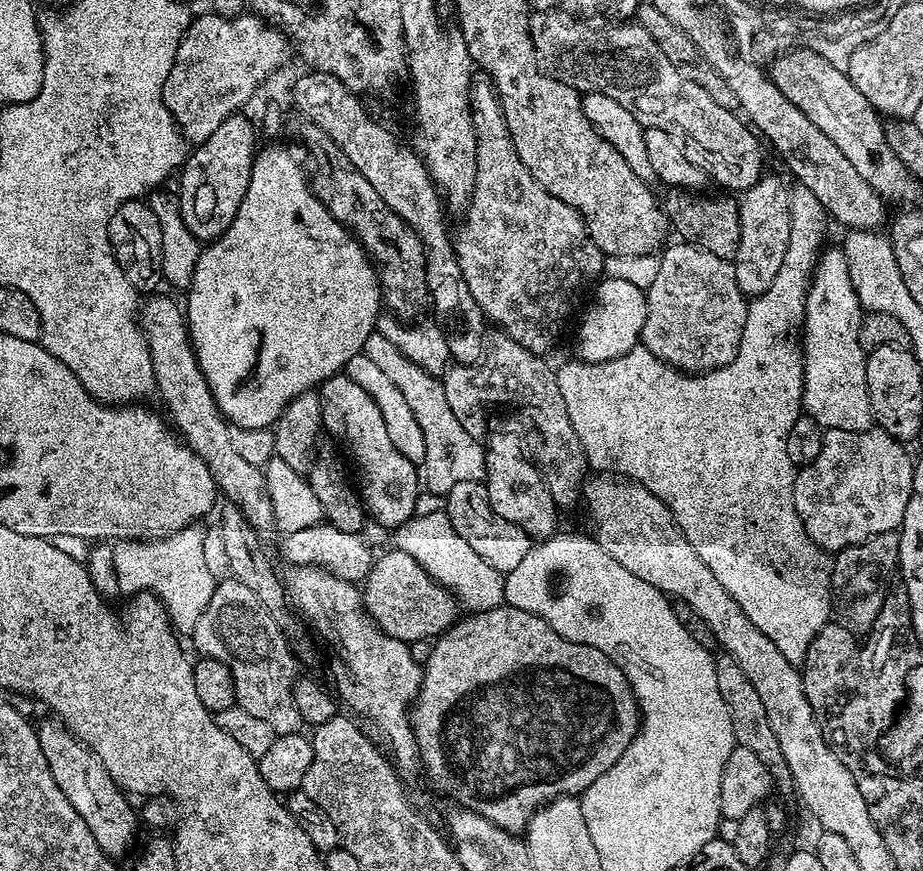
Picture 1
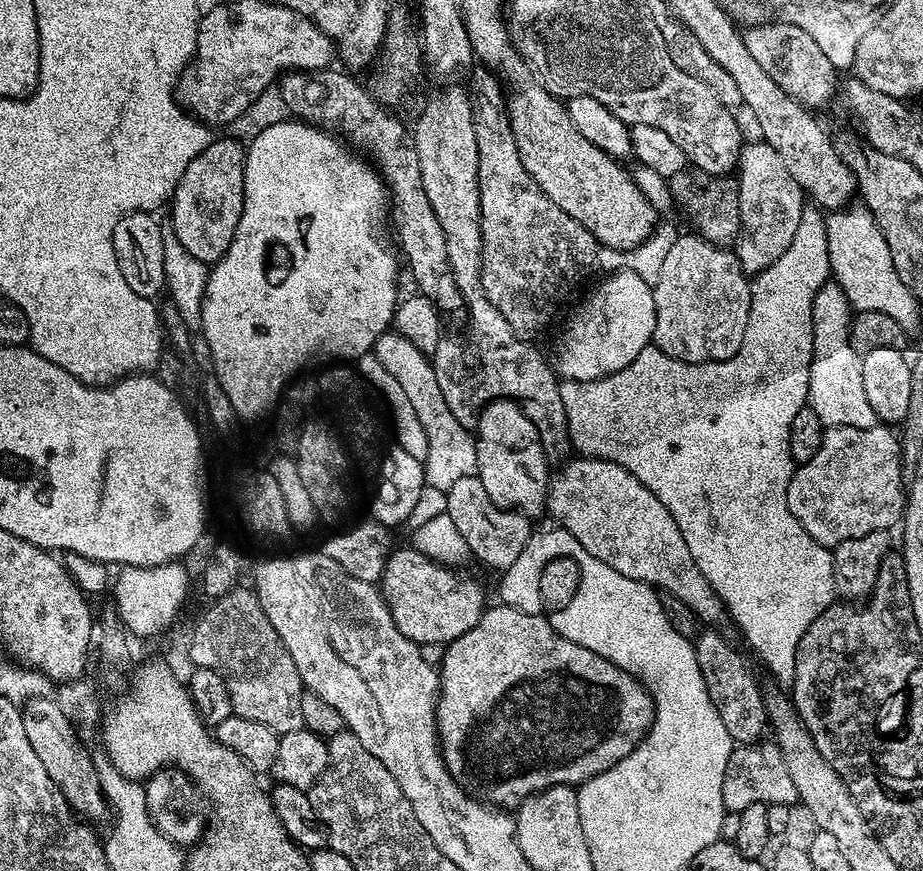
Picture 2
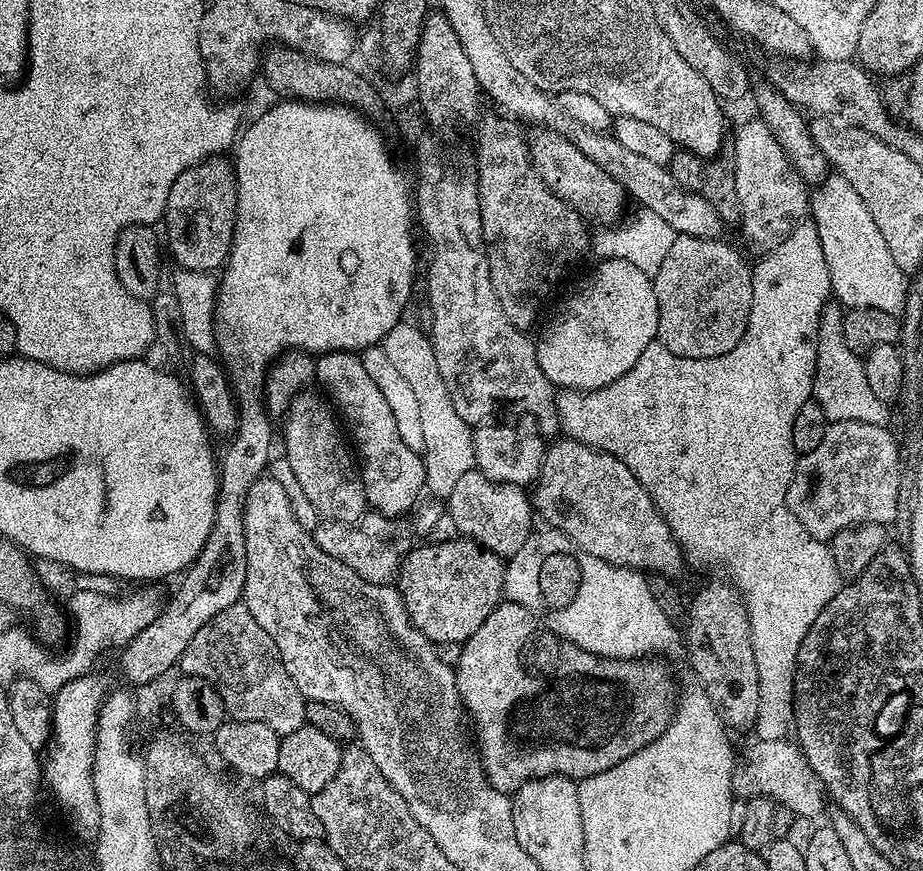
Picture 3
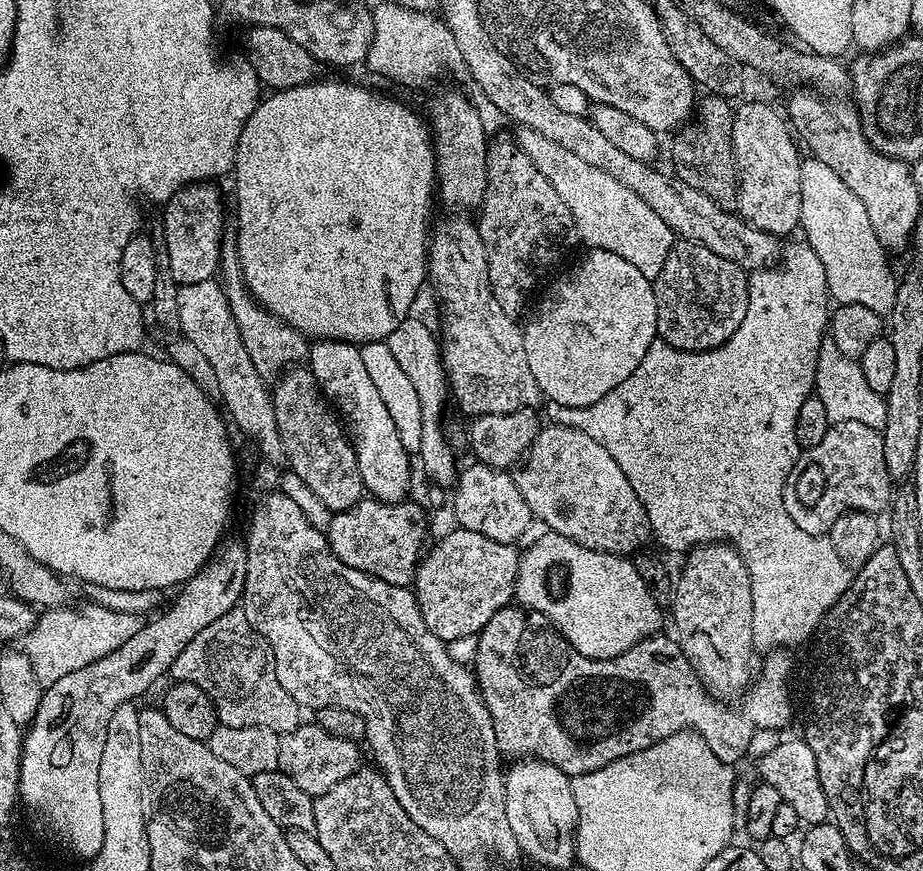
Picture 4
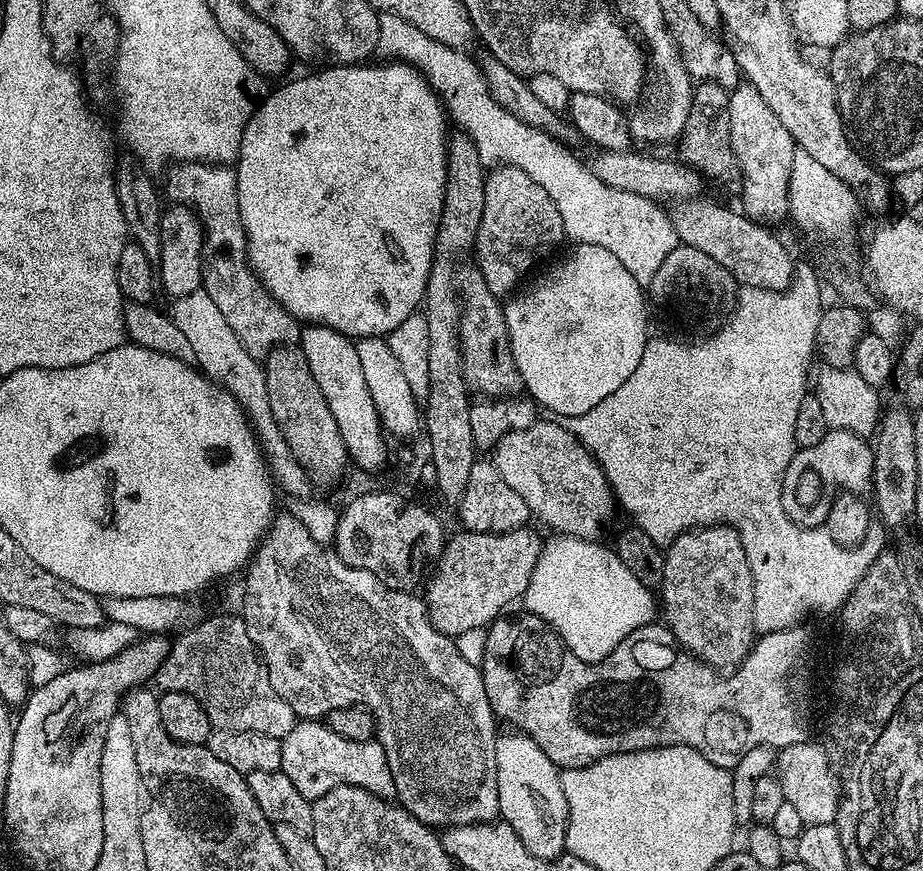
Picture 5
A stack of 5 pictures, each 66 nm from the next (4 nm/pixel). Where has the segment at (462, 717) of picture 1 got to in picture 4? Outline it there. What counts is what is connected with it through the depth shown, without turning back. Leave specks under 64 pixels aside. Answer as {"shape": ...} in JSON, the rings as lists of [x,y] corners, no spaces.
{"shape":[[[521,606],[500,608],[498,614],[494,614],[494,618],[490,618],[490,622],[486,622],[484,629],[476,636],[474,675],[476,678],[476,687],[480,689],[480,696],[484,699],[486,710],[490,712],[490,718],[492,721],[498,722],[496,724],[496,744],[500,748],[501,753],[505,757],[512,756],[511,758],[545,760],[547,764],[558,766],[558,770],[562,770],[571,778],[573,776],[581,776],[582,774],[590,774],[590,770],[598,770],[618,758],[626,758],[626,754],[634,754],[638,750],[646,750],[650,746],[654,746],[654,742],[662,742],[679,732],[694,730],[706,741],[712,753],[723,764],[736,766],[739,765],[738,762],[740,759],[745,759],[748,756],[748,747],[754,738],[754,734],[773,730],[784,730],[784,727],[791,722],[792,696],[788,693],[788,675],[792,672],[792,660],[787,656],[789,654],[787,651],[769,651],[765,655],[768,657],[765,658],[764,665],[761,668],[759,665],[758,675],[753,679],[748,691],[735,702],[728,703],[717,700],[716,697],[711,696],[704,689],[704,684],[696,677],[696,671],[693,670],[690,662],[682,654],[679,644],[676,643],[671,635],[664,635],[657,634],[648,636],[644,640],[639,640],[634,646],[630,646],[630,650],[626,650],[614,658],[599,660],[598,658],[590,658],[586,654],[574,650],[572,643],[541,612],[533,612],[532,609]]]}

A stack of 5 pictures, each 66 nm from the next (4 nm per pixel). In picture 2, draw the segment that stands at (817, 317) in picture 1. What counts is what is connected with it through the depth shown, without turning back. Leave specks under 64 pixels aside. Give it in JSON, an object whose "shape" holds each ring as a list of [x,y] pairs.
{"shape":[[[835,282],[823,284],[814,298],[814,354],[810,366],[810,386],[808,387],[807,407],[818,414],[818,418],[829,428],[854,426],[855,428],[874,428],[878,421],[870,402],[866,398],[866,389],[862,386],[862,362],[860,356],[850,346],[850,330],[854,309],[846,294]]]}

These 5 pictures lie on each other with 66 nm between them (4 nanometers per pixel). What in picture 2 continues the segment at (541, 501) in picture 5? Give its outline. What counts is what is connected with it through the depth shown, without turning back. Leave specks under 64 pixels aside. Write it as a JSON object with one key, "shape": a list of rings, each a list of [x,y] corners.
{"shape":[[[581,455],[580,460],[569,459],[568,465],[565,468],[555,469],[554,475],[551,477],[548,486],[548,507],[547,515],[552,515],[557,525],[563,528],[565,532],[570,533],[573,538],[582,546],[582,550],[586,550],[590,554],[594,554],[594,558],[598,558],[599,563],[604,563],[606,566],[614,566],[614,570],[618,570],[619,574],[626,574],[627,578],[634,578],[638,582],[651,584],[656,590],[661,593],[669,592],[676,600],[681,600],[694,615],[700,620],[705,620],[705,625],[716,626],[720,619],[725,619],[726,609],[716,591],[710,586],[710,582],[706,582],[706,578],[702,574],[702,570],[698,570],[698,562],[694,562],[694,558],[690,554],[689,548],[686,546],[686,541],[682,539],[682,530],[678,530],[678,522],[674,522],[674,518],[670,514],[670,510],[666,510],[666,506],[662,506],[662,502],[650,490],[646,490],[646,486],[642,486],[642,482],[638,482],[638,478],[634,478],[634,474],[630,474],[630,470],[626,470],[622,466],[618,466],[613,460],[598,460],[595,456]]]}

